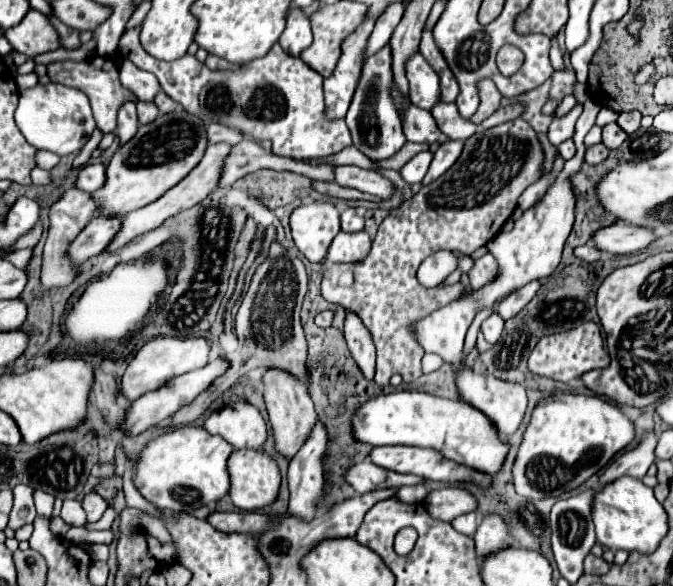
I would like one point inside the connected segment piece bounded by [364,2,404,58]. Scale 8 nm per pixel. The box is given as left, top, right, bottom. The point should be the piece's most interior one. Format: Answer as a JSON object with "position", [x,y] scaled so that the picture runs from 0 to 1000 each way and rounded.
{"position":[577,34]}

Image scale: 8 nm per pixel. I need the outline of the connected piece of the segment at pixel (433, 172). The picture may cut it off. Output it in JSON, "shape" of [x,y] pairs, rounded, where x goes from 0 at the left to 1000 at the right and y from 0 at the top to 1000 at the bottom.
{"shape":[[[666,239],[663,246],[654,246],[654,253],[645,259],[645,273],[627,307],[627,316],[633,317],[652,304],[657,297],[681,273],[686,259],[686,239]]]}

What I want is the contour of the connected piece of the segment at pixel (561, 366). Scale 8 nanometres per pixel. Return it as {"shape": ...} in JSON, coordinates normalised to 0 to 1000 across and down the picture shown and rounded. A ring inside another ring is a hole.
{"shape":[[[865,549],[850,563],[808,573],[799,580],[799,587],[793,590],[793,597],[785,608],[788,635],[829,648],[829,652],[847,652],[850,645],[859,645],[874,631],[900,628],[903,621],[906,621],[906,611],[897,594],[897,580],[895,580],[895,570],[892,570],[892,560],[886,549]]]}

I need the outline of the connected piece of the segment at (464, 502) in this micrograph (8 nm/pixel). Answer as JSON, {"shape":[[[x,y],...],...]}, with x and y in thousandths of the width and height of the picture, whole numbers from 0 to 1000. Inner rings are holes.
{"shape":[[[684,833],[642,836],[627,857],[636,881],[657,891],[672,891],[678,881],[707,870],[707,850]]]}

